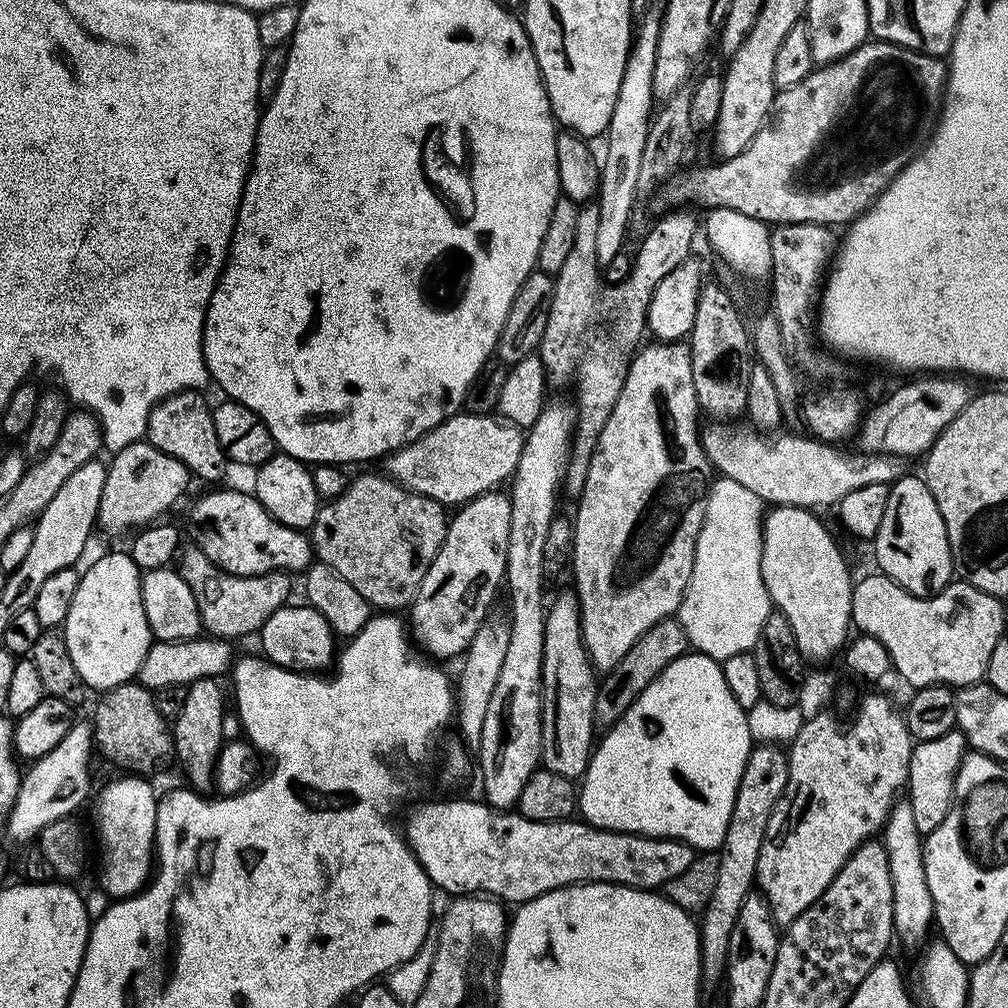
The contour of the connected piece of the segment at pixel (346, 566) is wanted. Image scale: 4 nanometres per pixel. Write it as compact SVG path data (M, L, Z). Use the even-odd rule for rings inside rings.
M383 473L380 474L362 474L349 481L349 485L344 489L343 494L333 497L330 501L323 503L318 514L315 516L315 521L310 529L310 539L312 542L313 553L315 557L327 565L333 572L339 574L340 578L351 586L354 590L358 590L359 594L371 607L384 612L398 612L400 608L409 607L413 597L416 596L418 586L425 577L426 570L437 556L438 550L441 549L442 542L445 540L445 534L448 532L448 514L445 507L438 503L437 500L426 498L424 495L418 495L414 491L410 491L403 485L397 484L395 480Z

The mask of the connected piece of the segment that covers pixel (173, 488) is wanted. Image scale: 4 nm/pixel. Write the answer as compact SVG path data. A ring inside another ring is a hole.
M147 439L135 440L130 446L115 449L116 456L107 461L106 486L102 486L102 502L96 515L99 531L116 532L119 528L132 528L155 521L188 488L188 468L162 454L162 450L149 444Z

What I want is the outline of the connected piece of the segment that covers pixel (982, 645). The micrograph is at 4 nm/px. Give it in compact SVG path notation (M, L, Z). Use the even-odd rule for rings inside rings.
M875 574L864 576L853 583L852 624L857 633L884 640L884 612L900 612L896 620L896 633L890 639L890 651L894 672L897 672L913 689L928 688L931 684L946 684L953 689L965 688L967 684L979 684L984 680L990 653L998 642L1005 639L1004 608L1001 597L991 596L963 582L950 582L934 596L911 596L889 576Z

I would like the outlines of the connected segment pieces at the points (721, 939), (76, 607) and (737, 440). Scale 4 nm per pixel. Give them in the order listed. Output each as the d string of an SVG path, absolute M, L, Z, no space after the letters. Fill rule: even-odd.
M757 743L748 756L738 782L738 794L734 798L734 810L730 814L730 826L726 826L726 838L718 849L718 886L698 920L700 934L700 979L705 989L712 988L725 979L728 971L728 947L730 930L738 922L738 910L742 902L754 890L758 854L762 850L762 838L766 838L766 826L778 798L788 781L788 753L774 744Z
M127 551L108 552L80 572L78 590L74 590L74 602L70 602L70 614L66 614L62 631L74 670L78 670L80 675L81 685L88 687L89 684L95 690L107 690L131 681L139 673L148 648L154 643L152 631L146 622L146 610L142 606L141 579L142 570Z
M712 422L712 425L705 427L702 432L704 442L704 453L712 463L713 469L720 476L730 478L734 482L742 482L746 490L754 490L758 498L763 500L765 505L779 506L789 504L795 508L807 508L809 510L821 510L839 505L850 490L858 490L858 486L870 486L871 484L891 485L893 482L905 475L905 461L899 456L892 455L860 455L851 456L848 452L839 452L839 447L831 443L817 440L811 435L796 436L800 434L786 434L790 436L776 436L771 440L771 435L757 430L755 427L735 428L732 422Z

